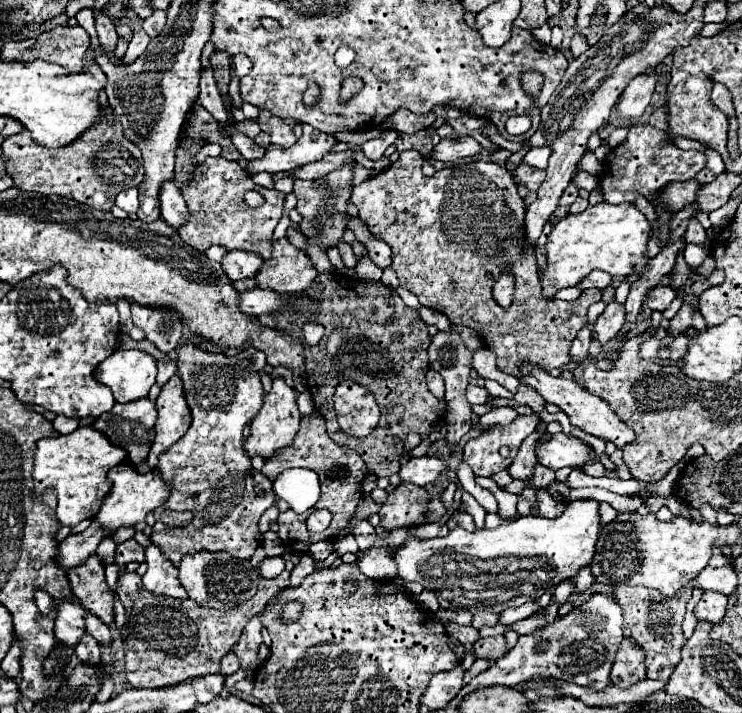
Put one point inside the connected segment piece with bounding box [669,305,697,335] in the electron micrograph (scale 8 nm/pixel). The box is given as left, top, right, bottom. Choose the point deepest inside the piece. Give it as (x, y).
(682, 320)

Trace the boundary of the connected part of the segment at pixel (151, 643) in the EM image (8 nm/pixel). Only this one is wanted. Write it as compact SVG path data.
M283 571L275 579L259 577L255 595L231 611L217 611L199 607L191 599L175 599L167 595L153 595L141 587L137 573L125 573L119 577L117 595L125 605L125 625L121 629L125 645L127 681L131 687L165 687L175 685L191 677L219 673L219 661L237 643L245 623L259 613L269 597L289 585L289 571Z

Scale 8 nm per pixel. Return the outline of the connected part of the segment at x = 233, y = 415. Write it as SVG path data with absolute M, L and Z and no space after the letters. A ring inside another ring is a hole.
M191 341L183 343L177 349L177 375L183 381L185 399L191 409L191 427L177 443L173 443L167 451L159 455L159 469L163 481L169 485L169 499L163 501L163 505L153 511L157 521L151 533L151 541L157 543L175 565L181 561L185 553L197 553L201 549L227 551L237 559L249 559L257 549L257 545L261 543L261 531L257 523L263 511L275 503L277 495L273 493L273 483L263 473L251 467L251 457L243 449L243 429L257 415L263 401L259 373L249 369L251 363L253 359L233 359L227 357L225 353L203 351ZM165 509L193 511L197 515L185 527L169 527L159 519Z

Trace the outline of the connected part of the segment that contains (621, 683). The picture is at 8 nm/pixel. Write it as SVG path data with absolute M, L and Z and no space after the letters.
M627 637L619 645L611 669L611 683L617 687L629 687L641 679L645 679L645 651Z

